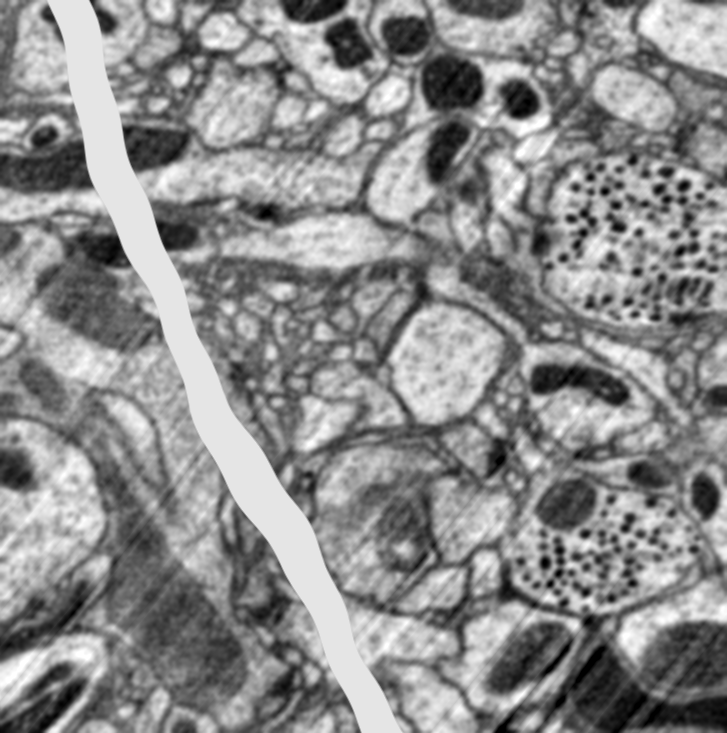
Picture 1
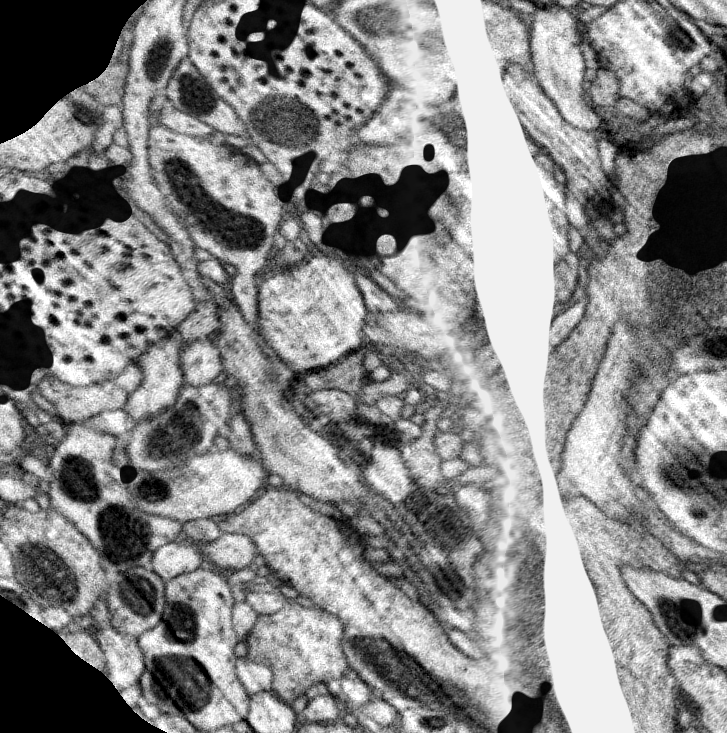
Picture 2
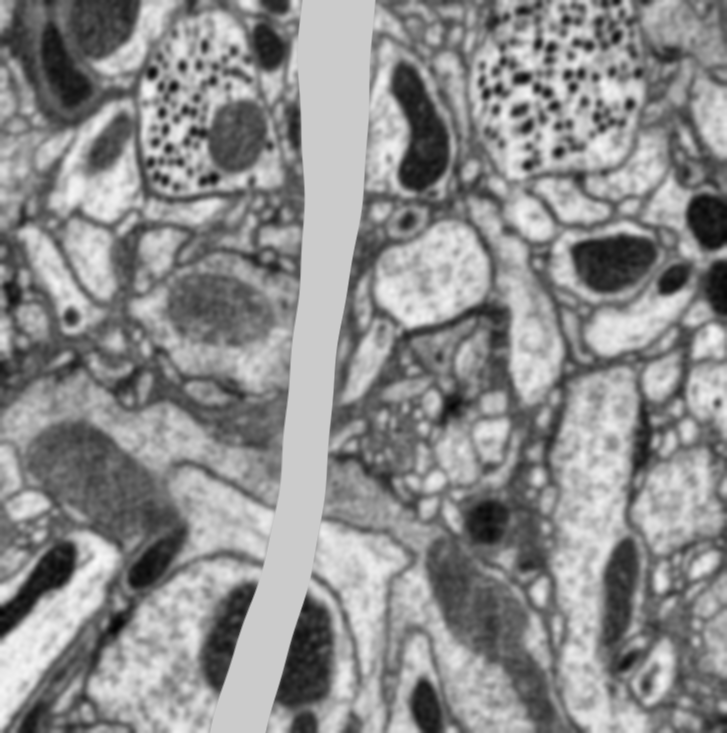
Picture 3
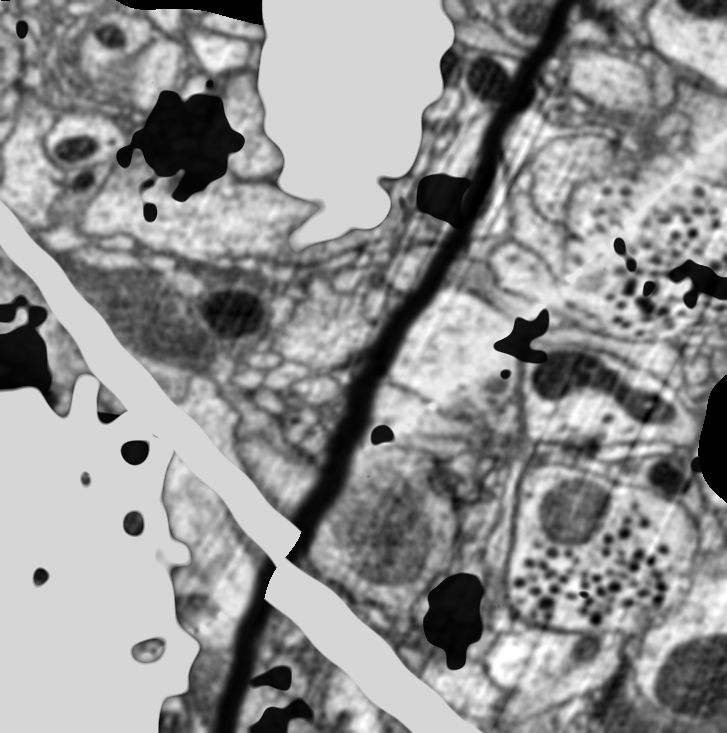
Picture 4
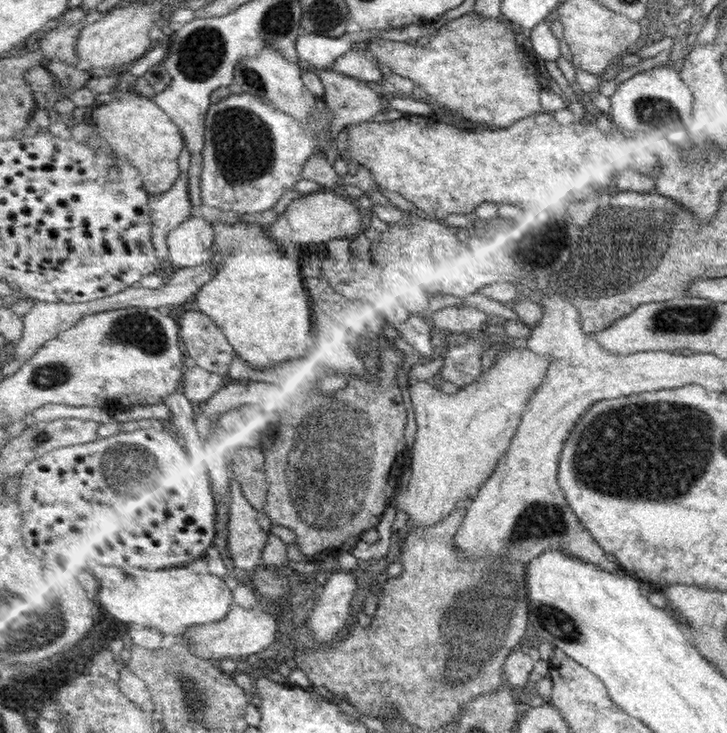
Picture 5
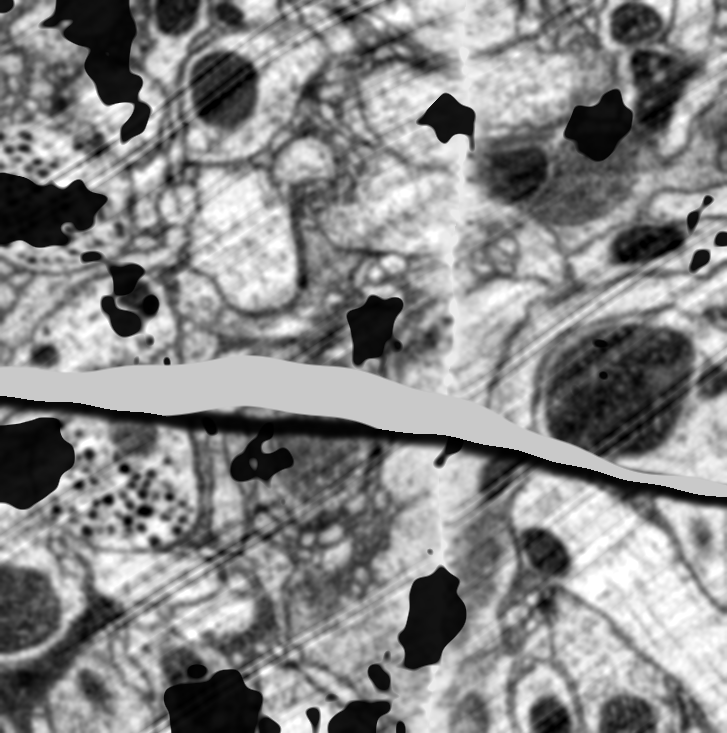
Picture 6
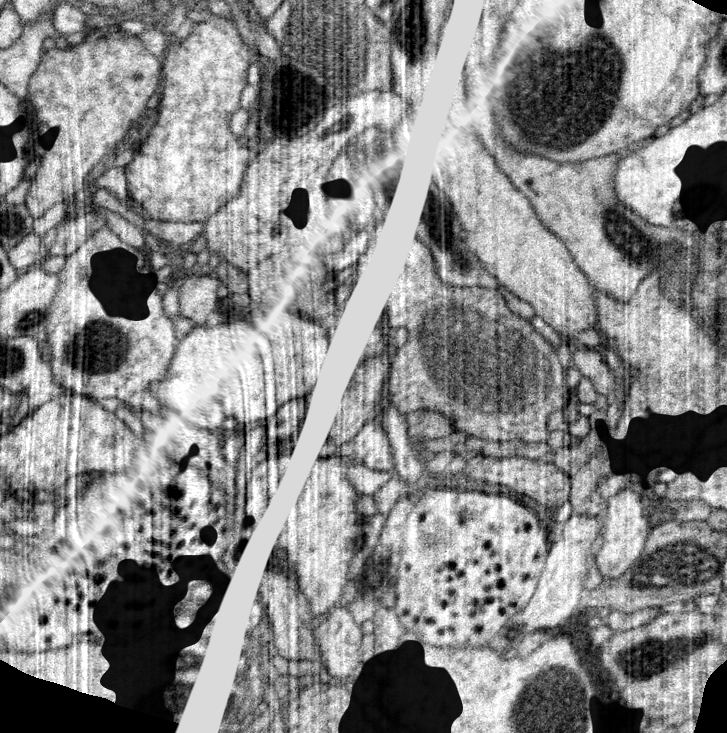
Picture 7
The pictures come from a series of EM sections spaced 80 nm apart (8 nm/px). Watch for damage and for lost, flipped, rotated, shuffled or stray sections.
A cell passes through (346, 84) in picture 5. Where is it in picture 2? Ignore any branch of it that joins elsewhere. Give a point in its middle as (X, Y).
(236, 551)

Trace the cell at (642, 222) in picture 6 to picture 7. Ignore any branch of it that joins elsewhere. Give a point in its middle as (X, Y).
(513, 242)

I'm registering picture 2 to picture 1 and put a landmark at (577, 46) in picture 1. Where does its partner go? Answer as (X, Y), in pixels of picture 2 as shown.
(2, 482)

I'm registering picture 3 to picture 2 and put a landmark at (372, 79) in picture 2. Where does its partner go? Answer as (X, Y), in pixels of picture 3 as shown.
(156, 174)

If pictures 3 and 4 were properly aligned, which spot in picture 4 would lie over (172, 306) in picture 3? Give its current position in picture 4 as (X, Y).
(393, 582)

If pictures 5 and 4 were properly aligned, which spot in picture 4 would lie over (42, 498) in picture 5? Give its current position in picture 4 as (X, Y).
(663, 543)

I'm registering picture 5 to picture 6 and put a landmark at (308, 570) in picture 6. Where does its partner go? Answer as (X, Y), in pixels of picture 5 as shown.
(317, 594)

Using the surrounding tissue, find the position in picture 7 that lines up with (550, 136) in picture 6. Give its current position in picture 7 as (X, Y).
(271, 60)

